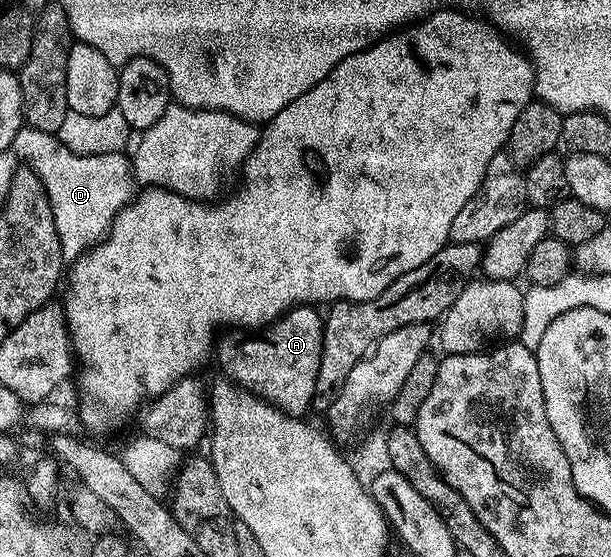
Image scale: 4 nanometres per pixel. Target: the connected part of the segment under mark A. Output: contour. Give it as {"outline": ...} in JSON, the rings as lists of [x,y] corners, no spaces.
{"outline":[[[299,305],[281,315],[275,323],[261,329],[230,329],[225,332],[227,335],[219,334],[216,339],[216,355],[218,351],[218,363],[226,374],[223,376],[244,390],[259,395],[265,403],[270,403],[285,415],[305,416],[305,411],[311,410],[310,401],[316,385],[316,373],[320,373],[322,324],[314,305]]]}

